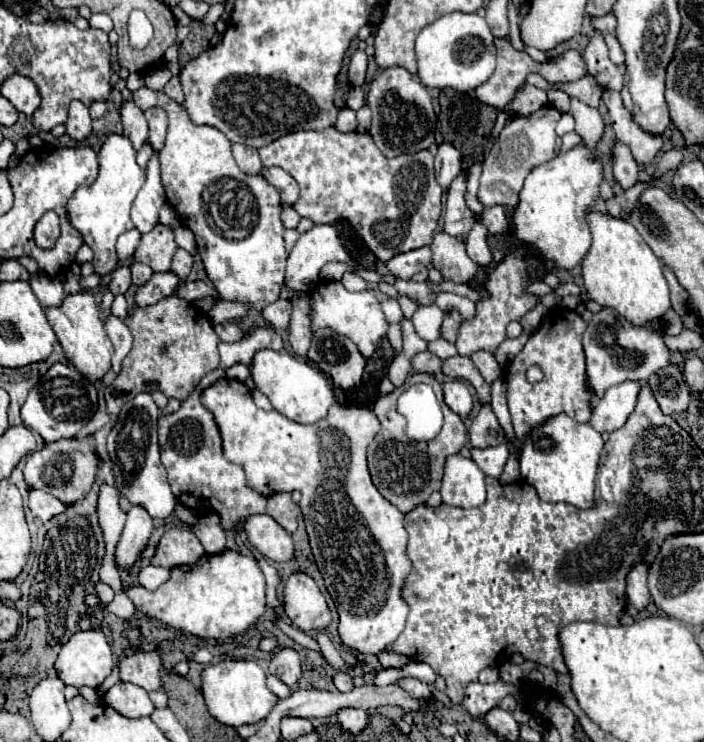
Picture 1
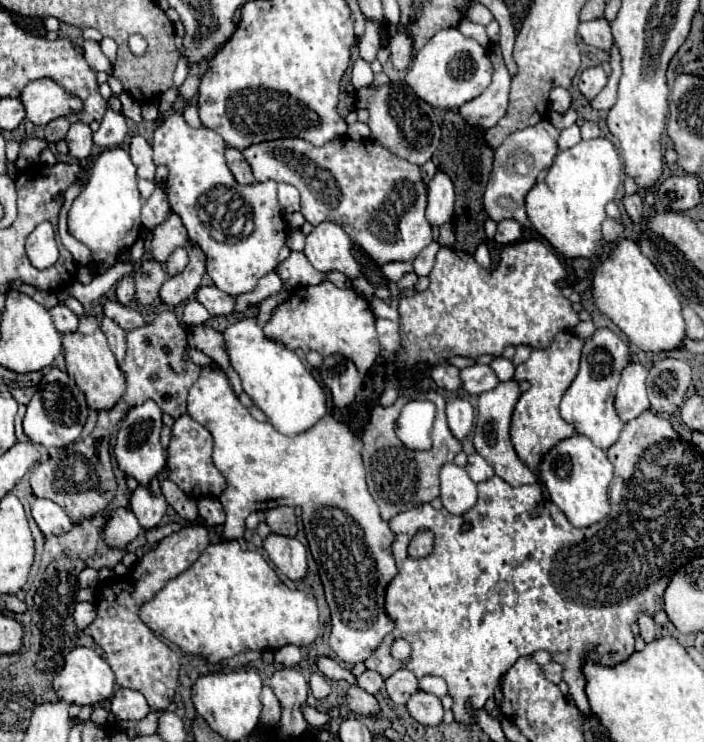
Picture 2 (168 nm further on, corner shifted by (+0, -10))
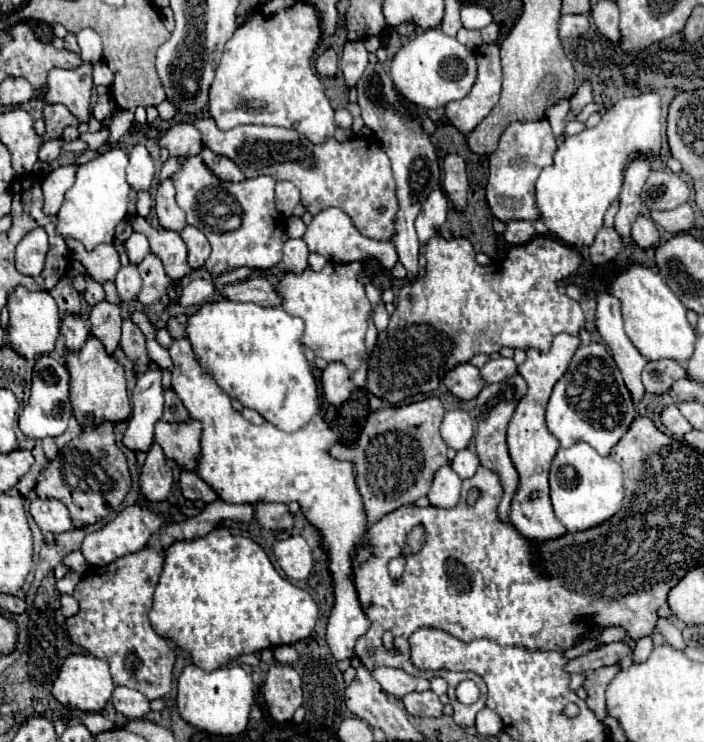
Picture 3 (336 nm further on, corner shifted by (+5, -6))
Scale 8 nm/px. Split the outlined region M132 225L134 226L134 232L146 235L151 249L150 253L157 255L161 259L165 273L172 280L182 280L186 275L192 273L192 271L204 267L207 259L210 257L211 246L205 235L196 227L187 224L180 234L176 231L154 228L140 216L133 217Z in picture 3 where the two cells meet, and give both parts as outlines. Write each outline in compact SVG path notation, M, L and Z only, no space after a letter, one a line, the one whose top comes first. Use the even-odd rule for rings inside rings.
M134 216L132 220L134 232L146 235L151 252L157 255L163 262L165 273L172 280L182 280L192 273L187 263L187 247L176 231L167 231L162 228L154 228L140 216Z
M187 224L180 237L187 247L187 263L191 270L204 267L212 251L205 235L196 227Z

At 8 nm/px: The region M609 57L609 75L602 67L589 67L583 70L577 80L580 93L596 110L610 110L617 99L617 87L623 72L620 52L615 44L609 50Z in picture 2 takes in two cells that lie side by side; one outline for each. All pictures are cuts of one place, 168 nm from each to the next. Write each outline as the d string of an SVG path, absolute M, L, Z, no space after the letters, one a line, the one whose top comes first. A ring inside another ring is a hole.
M612 44L611 50L609 50L609 57L611 73L608 75L608 82L604 89L590 101L590 106L596 110L610 110L617 99L617 87L623 72L620 52L615 44Z
M589 67L583 70L577 82L580 93L587 101L592 101L604 89L608 75L602 67Z

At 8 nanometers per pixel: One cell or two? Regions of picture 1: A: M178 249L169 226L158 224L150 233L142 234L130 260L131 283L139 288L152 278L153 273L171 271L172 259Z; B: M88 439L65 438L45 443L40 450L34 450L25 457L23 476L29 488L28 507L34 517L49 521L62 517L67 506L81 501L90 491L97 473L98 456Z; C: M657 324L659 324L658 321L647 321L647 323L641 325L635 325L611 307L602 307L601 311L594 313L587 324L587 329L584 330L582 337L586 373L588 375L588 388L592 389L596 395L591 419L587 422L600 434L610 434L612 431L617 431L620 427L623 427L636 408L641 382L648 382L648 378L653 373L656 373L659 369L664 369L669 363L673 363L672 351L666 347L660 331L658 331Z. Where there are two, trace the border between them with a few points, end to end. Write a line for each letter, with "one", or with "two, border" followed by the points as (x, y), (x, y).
A: two, border (130, 262), (143, 262), (154, 272)
B: two, border (29, 489), (45, 490), (53, 494), (66, 506)
C: two, border (640, 382), (637, 380), (624, 380), (612, 385), (596, 399)

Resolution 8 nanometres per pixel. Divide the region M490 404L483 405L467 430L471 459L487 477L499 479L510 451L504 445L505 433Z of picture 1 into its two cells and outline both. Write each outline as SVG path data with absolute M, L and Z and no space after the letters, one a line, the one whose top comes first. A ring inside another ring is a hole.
M490 404L483 405L467 430L470 448L486 449L503 443L505 433Z
M504 443L486 449L471 448L471 459L476 462L476 465L484 471L487 477L495 479L501 477L509 455L510 451L508 451L508 447Z

